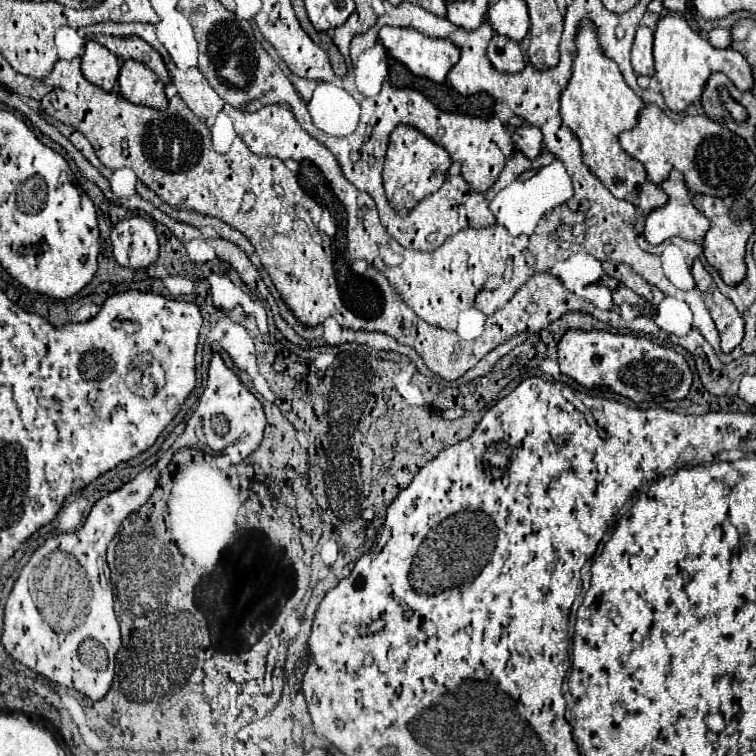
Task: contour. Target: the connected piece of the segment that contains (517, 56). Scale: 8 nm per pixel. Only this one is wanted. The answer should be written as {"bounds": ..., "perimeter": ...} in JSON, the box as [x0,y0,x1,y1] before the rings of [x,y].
{"bounds":[488,33,526,73],"perimeter":[[[494,33],[490,45],[488,45],[488,59],[492,63],[492,67],[500,73],[520,73],[526,67],[526,61],[520,53],[520,47],[516,41]]]}

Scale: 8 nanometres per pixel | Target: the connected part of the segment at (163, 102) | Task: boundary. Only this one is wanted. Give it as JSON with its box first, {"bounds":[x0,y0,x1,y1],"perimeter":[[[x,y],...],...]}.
{"bounds":[118,59,168,109],"perimeter":[[[130,59],[122,65],[118,85],[122,97],[134,105],[146,105],[152,109],[168,107],[168,99],[164,95],[164,83],[156,77],[154,71],[150,71],[138,61]]]}

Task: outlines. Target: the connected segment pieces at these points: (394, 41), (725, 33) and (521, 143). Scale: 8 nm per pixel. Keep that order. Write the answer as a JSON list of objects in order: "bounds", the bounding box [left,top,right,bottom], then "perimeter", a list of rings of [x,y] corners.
[{"bounds":[378,27,460,83],"perimeter":[[[382,27],[378,37],[392,57],[402,61],[414,75],[432,79],[434,83],[444,83],[448,71],[460,59],[460,47],[456,47],[450,39],[430,39],[412,27]]]},{"bounds":[706,27,730,47],"perimeter":[[[716,27],[712,29],[710,33],[706,33],[706,39],[714,45],[714,47],[730,47],[730,31],[728,29],[722,29],[722,27]]]},{"bounds":[514,125,542,159],"perimeter":[[[520,125],[514,135],[514,145],[518,151],[522,151],[528,159],[534,159],[540,151],[542,151],[542,135],[538,127],[530,127],[530,125]]]}]

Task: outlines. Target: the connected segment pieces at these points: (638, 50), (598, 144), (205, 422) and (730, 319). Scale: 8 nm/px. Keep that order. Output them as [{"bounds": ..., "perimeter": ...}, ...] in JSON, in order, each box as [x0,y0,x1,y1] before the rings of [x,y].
[{"bounds":[632,27,654,77],"perimeter":[[[640,27],[636,31],[636,39],[632,47],[632,67],[638,75],[646,75],[646,77],[654,75],[652,43],[654,43],[654,33],[648,27]]]},{"bounds":[560,21,668,213],"perimeter":[[[582,21],[576,35],[576,45],[578,55],[574,59],[572,79],[560,97],[560,115],[564,125],[580,139],[584,165],[608,187],[616,199],[630,201],[644,213],[664,207],[668,203],[668,195],[648,179],[644,165],[630,157],[618,141],[622,131],[636,127],[644,101],[626,85],[618,65],[600,51],[592,23]]]},{"bounds":[174,353,266,463],"perimeter":[[[214,353],[208,369],[208,381],[206,389],[198,401],[196,411],[186,423],[184,433],[176,439],[174,451],[182,447],[192,447],[192,449],[208,449],[214,453],[224,453],[230,457],[232,463],[240,463],[246,459],[252,451],[258,449],[262,441],[262,431],[266,425],[264,411],[260,401],[240,383],[240,379],[226,367],[222,357]]]},{"bounds":[692,261,744,353],"perimeter":[[[694,261],[692,275],[696,279],[698,289],[702,291],[704,303],[720,333],[720,347],[724,353],[730,353],[734,347],[740,345],[744,337],[744,319],[734,307],[734,303],[718,291],[712,275],[702,267],[700,261]]]}]

